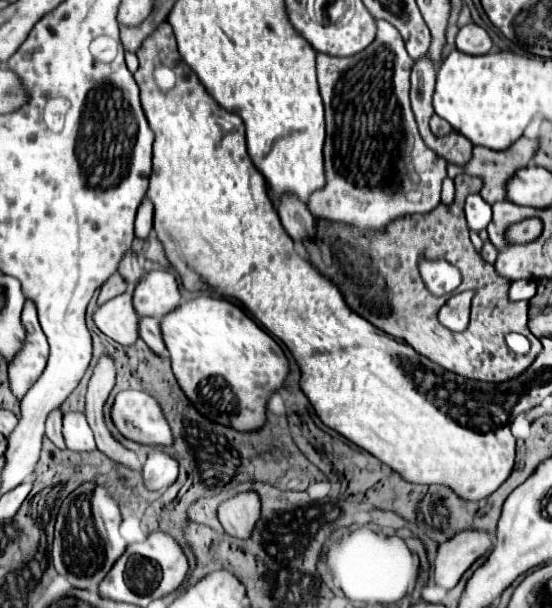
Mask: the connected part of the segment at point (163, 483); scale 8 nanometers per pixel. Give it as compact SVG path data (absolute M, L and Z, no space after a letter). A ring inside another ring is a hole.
M151 451L143 465L143 481L151 491L171 487L177 481L177 461L163 451Z

